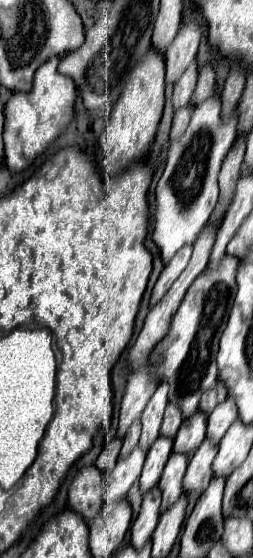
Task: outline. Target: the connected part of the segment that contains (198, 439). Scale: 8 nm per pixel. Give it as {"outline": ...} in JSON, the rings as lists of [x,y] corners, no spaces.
{"outline":[[[196,412],[182,422],[174,438],[174,452],[190,454],[202,444],[202,440],[206,438],[206,418],[208,416],[204,412]]]}

